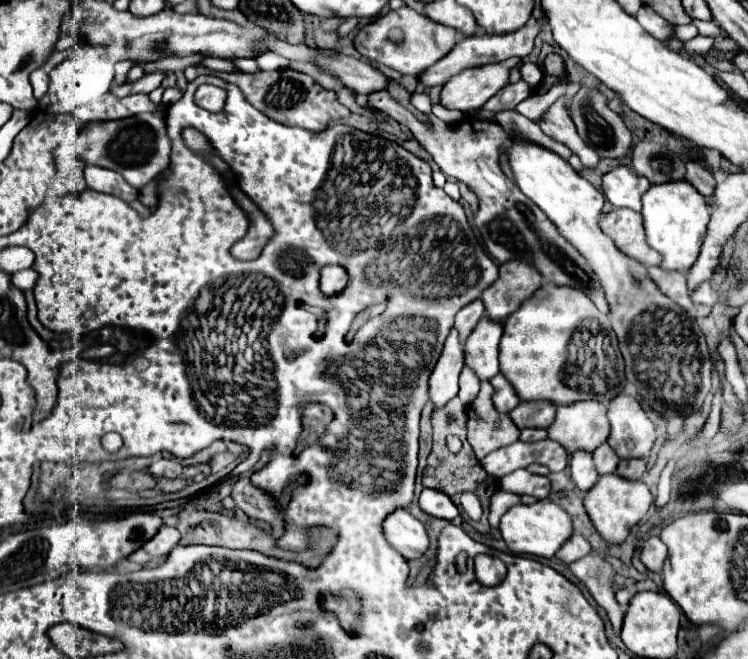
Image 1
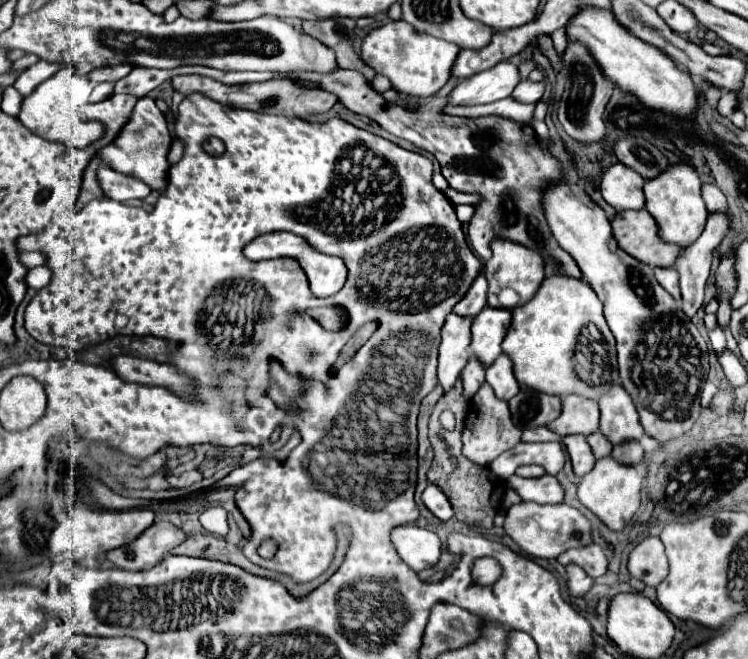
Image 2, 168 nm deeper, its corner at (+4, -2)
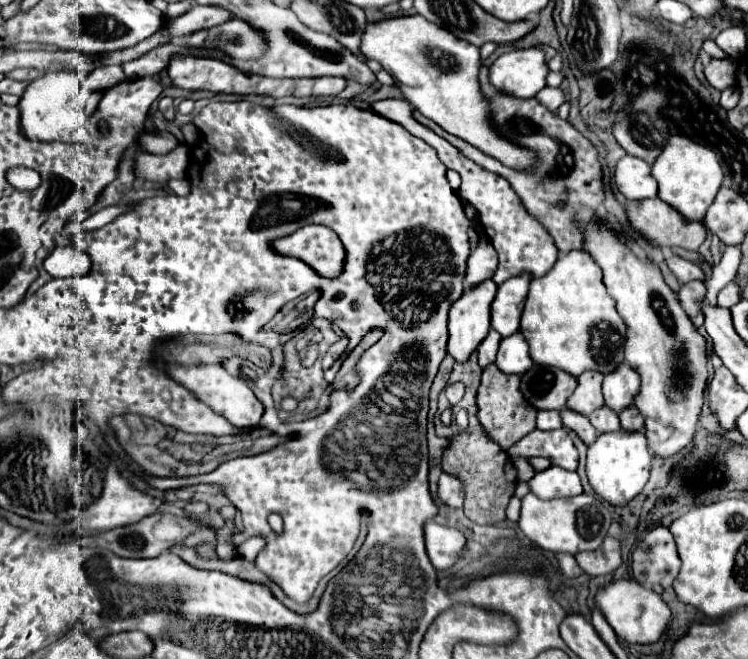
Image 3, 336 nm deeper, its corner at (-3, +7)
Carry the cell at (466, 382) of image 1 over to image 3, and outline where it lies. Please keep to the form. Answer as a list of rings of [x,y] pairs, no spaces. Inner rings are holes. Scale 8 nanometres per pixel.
[[[491,328],[491,330],[489,330],[489,334],[487,334],[487,338],[485,338],[485,340],[479,344],[479,348],[477,348],[481,368],[485,368],[487,364],[495,362],[495,354],[497,354],[499,342],[501,342],[501,334],[499,334],[499,332],[495,332],[495,330]]]

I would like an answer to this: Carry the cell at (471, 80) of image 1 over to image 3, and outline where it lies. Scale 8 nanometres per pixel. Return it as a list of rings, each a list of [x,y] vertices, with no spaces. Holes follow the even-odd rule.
[[[519,48],[501,54],[491,66],[491,82],[501,90],[521,98],[533,98],[543,90],[549,66],[539,48]]]

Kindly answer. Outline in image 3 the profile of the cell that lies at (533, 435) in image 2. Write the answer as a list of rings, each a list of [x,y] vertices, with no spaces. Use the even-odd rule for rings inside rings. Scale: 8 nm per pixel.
[[[541,410],[537,414],[537,428],[539,430],[555,430],[561,428],[561,416],[557,410]]]

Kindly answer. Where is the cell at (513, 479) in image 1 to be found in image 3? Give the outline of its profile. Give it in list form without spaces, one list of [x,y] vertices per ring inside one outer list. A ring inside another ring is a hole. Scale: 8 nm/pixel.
[[[551,466],[543,472],[537,472],[529,480],[531,492],[539,498],[559,498],[559,496],[577,496],[583,492],[581,478],[577,472],[567,472],[559,466]]]

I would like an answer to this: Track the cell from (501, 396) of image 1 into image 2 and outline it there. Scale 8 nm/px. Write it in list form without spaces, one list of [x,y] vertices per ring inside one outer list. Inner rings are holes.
[[[500,355],[488,369],[486,369],[486,381],[492,385],[494,393],[502,401],[510,401],[520,393],[520,385],[512,371],[512,361],[506,355]]]

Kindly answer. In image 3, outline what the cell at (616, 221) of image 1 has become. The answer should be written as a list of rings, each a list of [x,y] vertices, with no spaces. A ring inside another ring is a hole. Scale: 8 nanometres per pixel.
[[[661,198],[629,202],[627,216],[629,216],[629,222],[635,230],[639,230],[647,240],[657,242],[659,246],[681,246],[685,250],[697,252],[707,236],[707,228],[703,222],[687,222],[675,208],[665,204]]]

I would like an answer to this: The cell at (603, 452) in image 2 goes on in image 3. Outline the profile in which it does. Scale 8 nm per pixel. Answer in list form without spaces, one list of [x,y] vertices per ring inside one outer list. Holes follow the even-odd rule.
[[[607,406],[591,412],[591,414],[589,414],[589,420],[591,420],[591,424],[595,426],[595,430],[597,430],[599,434],[603,434],[603,432],[615,432],[615,430],[621,428],[617,412],[609,410]]]

